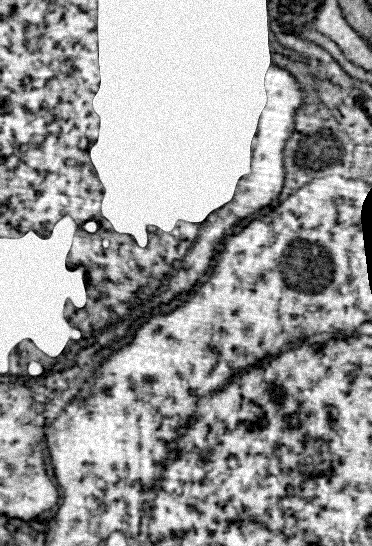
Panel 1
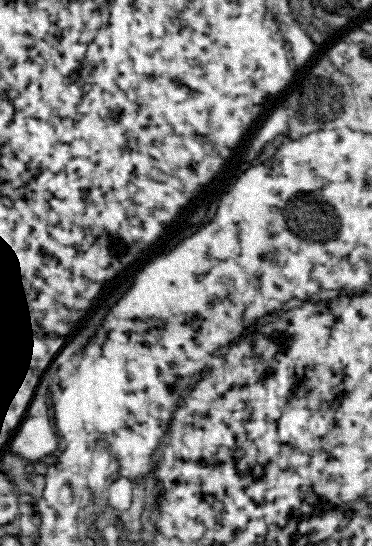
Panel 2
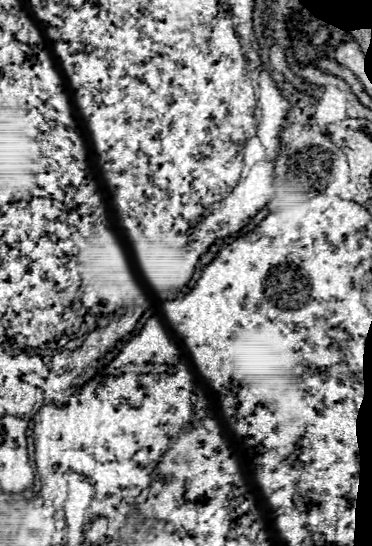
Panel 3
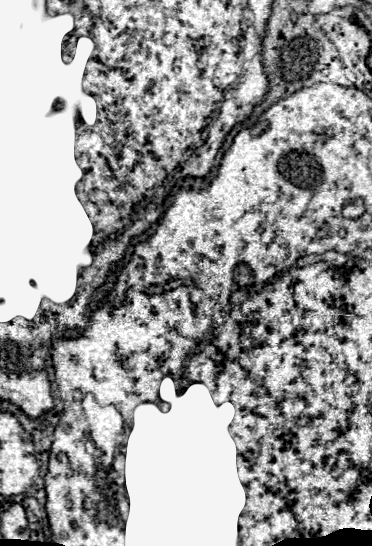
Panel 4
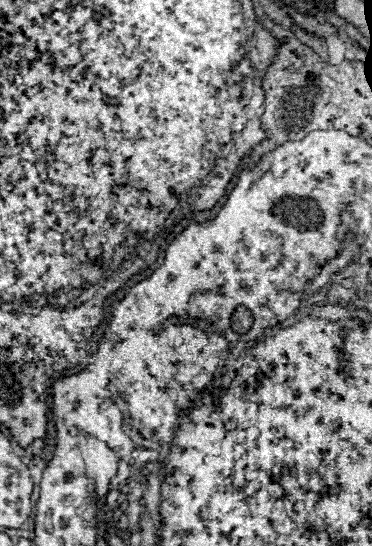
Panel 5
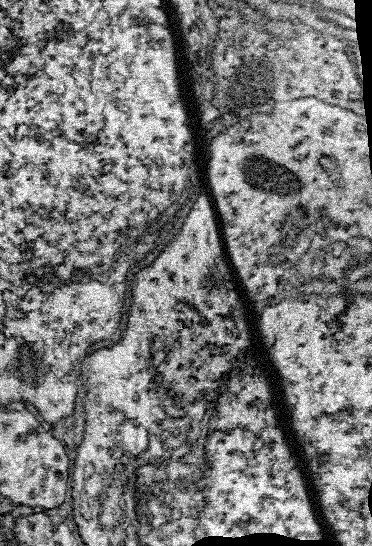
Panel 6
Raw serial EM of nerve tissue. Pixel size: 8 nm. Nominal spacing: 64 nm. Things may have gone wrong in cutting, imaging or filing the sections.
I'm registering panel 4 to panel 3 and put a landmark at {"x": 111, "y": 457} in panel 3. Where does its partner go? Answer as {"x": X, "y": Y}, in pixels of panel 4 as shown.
{"x": 128, "y": 377}

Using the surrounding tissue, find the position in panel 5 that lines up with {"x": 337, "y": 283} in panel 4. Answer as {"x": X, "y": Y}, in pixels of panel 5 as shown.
{"x": 335, "y": 331}

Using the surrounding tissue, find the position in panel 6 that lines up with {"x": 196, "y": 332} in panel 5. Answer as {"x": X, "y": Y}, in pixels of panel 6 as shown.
{"x": 220, "y": 298}

